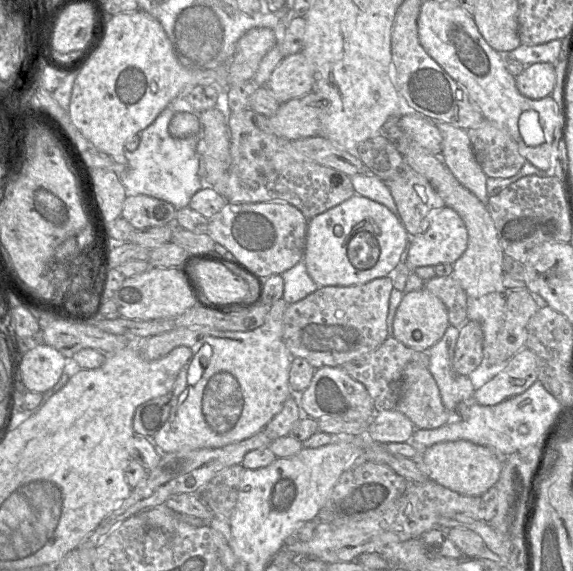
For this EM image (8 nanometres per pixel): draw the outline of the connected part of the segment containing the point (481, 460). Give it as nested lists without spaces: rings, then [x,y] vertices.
[[[466,440],[426,447],[421,460],[428,469],[429,480],[464,496],[480,496],[487,492],[496,484],[502,470],[502,456],[489,447]]]

